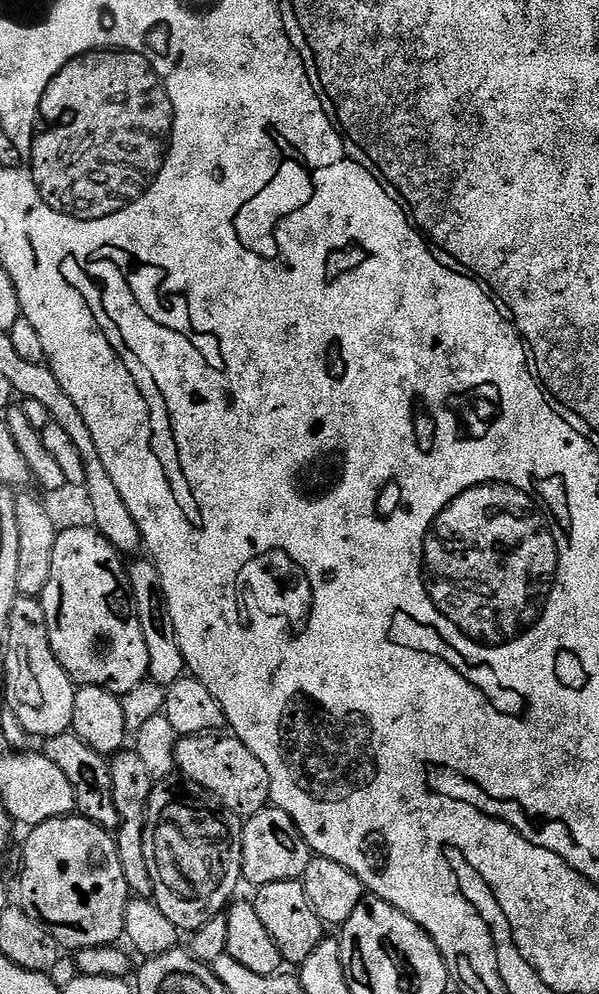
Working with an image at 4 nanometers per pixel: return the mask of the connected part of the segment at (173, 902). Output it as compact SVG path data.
M173 774L167 780L157 780L153 783L148 803L148 820L144 823L144 849L150 878L153 880L152 896L157 907L174 927L191 934L229 907L230 901L237 895L236 887L242 884L244 874L243 829L241 817L222 814L221 809L214 803L213 796L193 780Z

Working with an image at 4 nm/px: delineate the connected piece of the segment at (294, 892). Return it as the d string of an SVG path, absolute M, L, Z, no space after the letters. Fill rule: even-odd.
M300 880L286 882L270 882L259 885L255 889L254 903L258 910L258 918L262 918L262 926L270 930L270 938L280 951L281 961L288 960L293 966L299 966L314 954L314 950L326 938L326 925L314 914L314 906L310 906L310 898L306 898L306 890Z

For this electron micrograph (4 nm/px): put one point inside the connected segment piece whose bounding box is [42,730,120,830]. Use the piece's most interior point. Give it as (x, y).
(89, 773)

